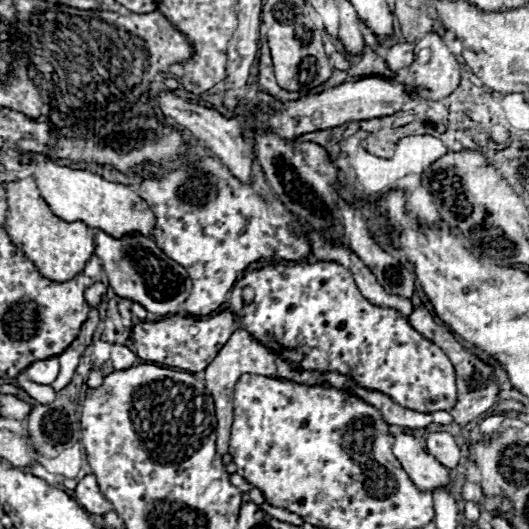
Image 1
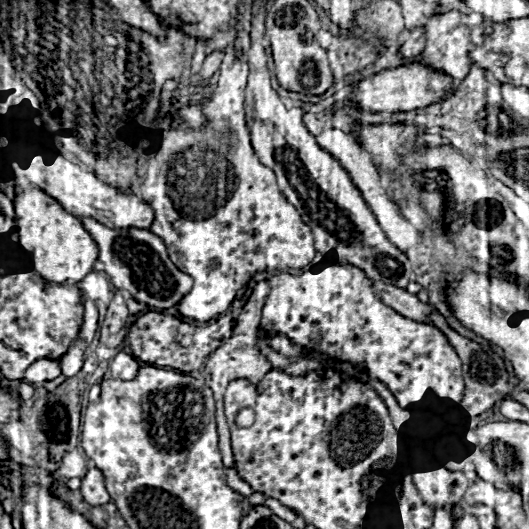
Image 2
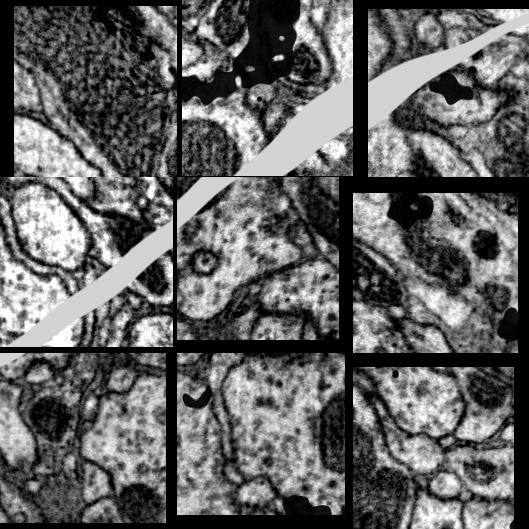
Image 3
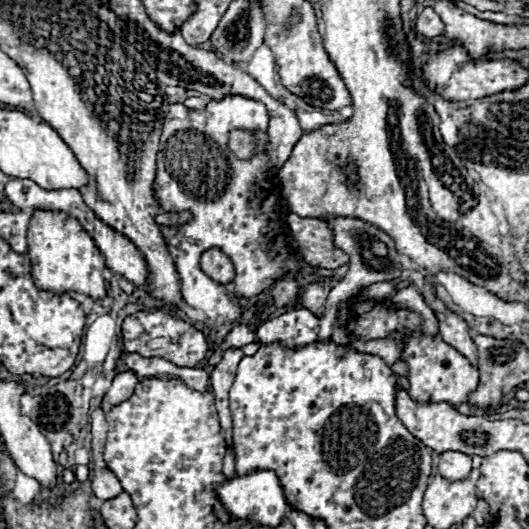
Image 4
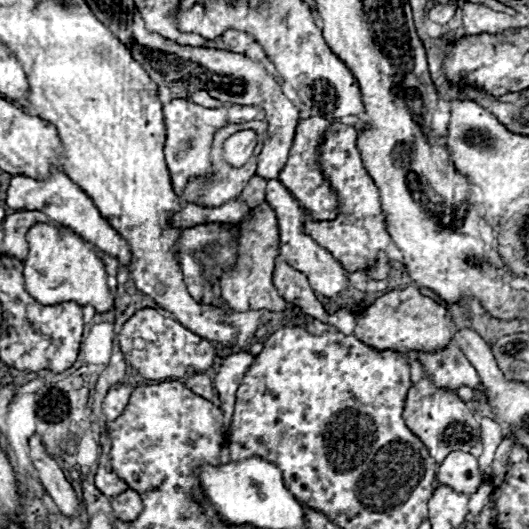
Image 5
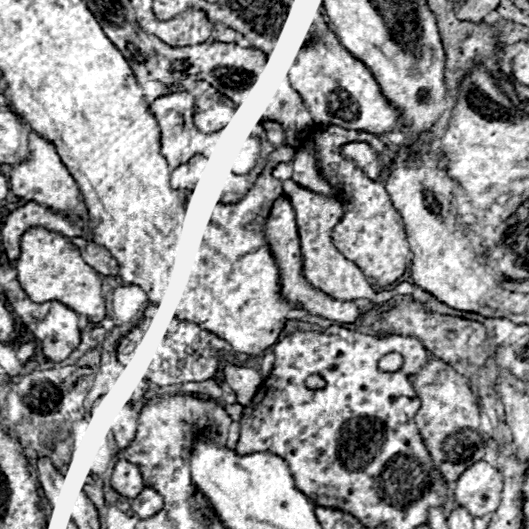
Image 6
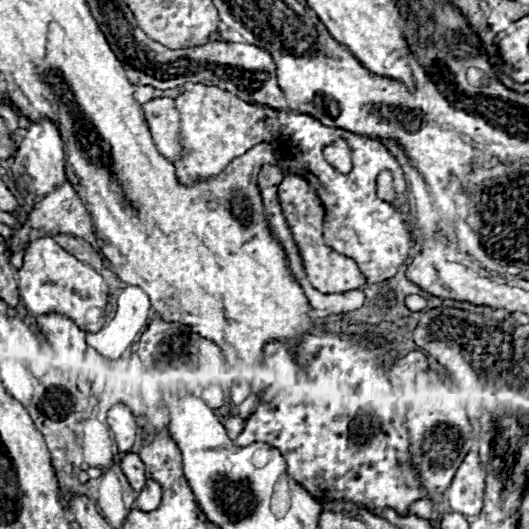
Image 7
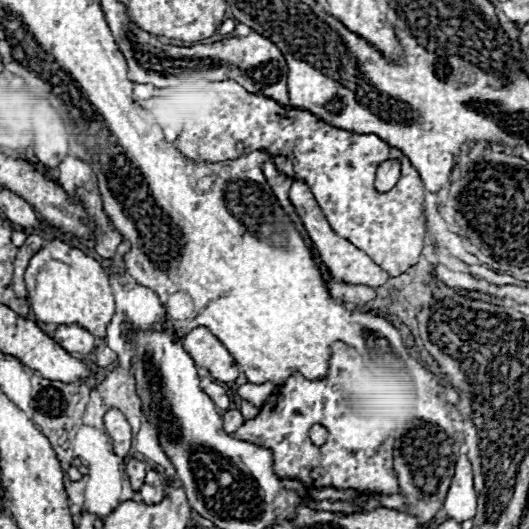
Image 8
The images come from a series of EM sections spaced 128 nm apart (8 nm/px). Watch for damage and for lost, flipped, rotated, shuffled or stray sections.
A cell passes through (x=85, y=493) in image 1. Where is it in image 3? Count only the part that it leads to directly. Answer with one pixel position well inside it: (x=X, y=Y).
(x=96, y=483)

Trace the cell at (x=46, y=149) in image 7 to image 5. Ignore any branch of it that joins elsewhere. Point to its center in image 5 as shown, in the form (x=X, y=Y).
(x=62, y=201)

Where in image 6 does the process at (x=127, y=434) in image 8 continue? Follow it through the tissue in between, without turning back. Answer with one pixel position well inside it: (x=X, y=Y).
(x=124, y=418)

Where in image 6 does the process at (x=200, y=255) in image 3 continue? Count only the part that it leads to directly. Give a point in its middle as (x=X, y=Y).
(x=281, y=230)

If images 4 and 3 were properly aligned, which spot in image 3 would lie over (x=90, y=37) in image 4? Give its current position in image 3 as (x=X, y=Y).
(x=96, y=31)

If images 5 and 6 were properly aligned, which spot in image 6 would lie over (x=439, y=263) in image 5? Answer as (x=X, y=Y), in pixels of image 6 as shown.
(x=443, y=265)

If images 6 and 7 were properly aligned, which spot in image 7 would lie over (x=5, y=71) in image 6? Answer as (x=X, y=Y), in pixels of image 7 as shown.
(x=5, y=74)

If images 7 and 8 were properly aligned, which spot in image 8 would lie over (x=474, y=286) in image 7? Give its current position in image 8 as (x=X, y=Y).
(x=480, y=286)

